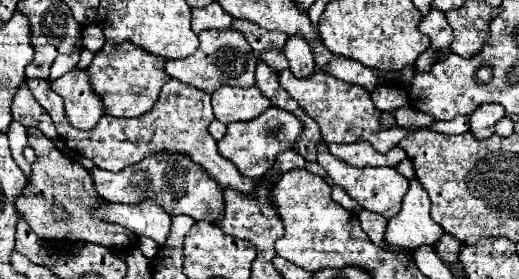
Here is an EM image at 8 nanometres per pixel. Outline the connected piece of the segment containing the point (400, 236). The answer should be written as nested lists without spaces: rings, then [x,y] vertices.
[[[410,180],[410,190],[402,200],[400,212],[388,220],[384,240],[388,246],[416,250],[422,244],[434,244],[444,230],[430,218],[430,198],[420,182]]]

